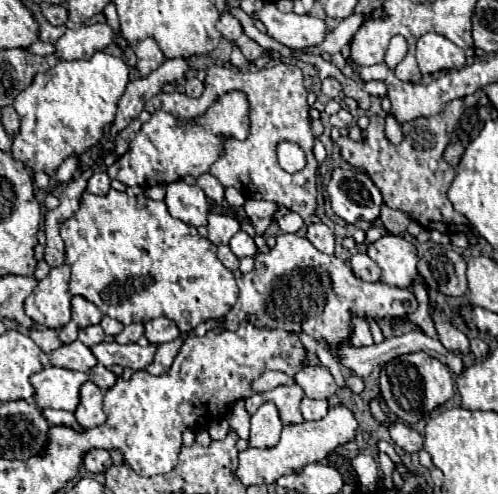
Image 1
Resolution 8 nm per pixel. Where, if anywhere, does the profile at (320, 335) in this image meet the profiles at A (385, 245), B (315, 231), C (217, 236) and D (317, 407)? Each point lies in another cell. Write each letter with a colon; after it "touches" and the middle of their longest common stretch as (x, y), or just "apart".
A: touches (393, 285)
B: touches (316, 247)
C: apart
D: apart

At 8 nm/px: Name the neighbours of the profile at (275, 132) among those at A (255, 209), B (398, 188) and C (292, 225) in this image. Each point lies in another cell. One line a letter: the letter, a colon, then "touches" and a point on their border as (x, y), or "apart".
A: touches (265, 199)
B: apart
C: touches (298, 213)

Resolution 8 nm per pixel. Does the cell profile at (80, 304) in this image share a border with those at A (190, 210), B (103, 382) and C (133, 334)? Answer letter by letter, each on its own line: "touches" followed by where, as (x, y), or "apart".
A: apart
B: apart
C: apart

